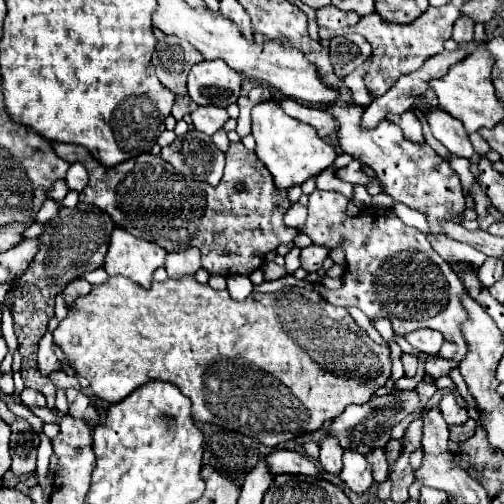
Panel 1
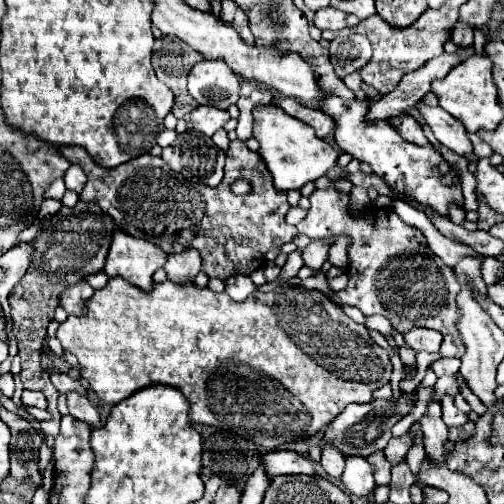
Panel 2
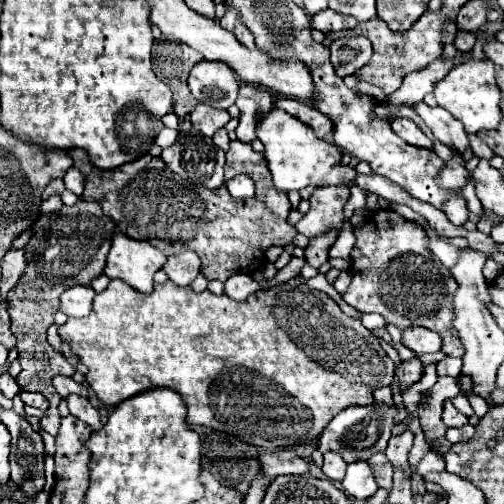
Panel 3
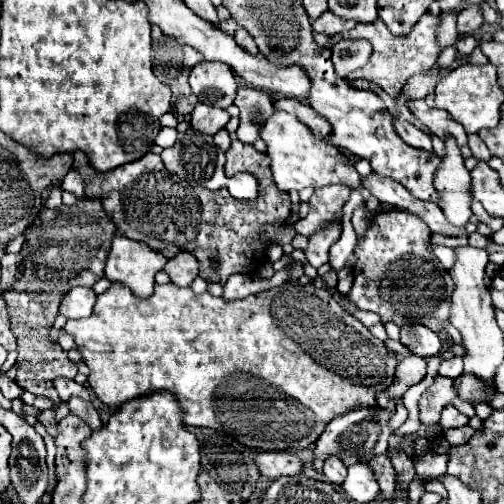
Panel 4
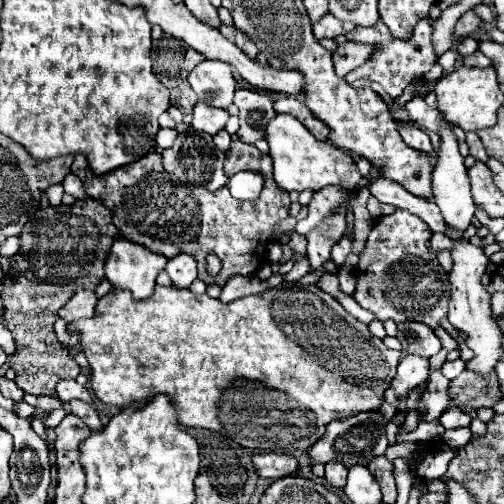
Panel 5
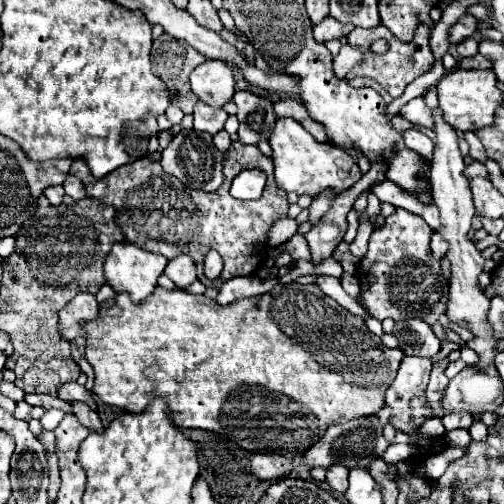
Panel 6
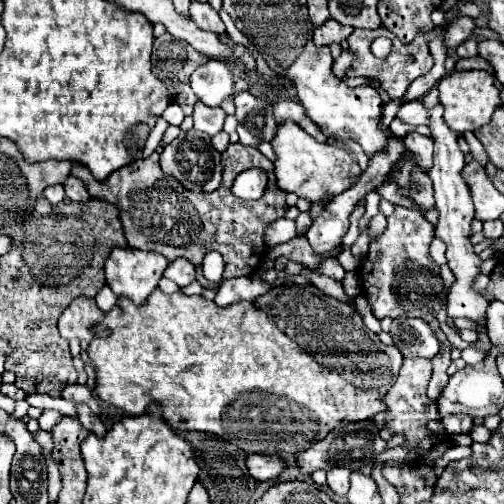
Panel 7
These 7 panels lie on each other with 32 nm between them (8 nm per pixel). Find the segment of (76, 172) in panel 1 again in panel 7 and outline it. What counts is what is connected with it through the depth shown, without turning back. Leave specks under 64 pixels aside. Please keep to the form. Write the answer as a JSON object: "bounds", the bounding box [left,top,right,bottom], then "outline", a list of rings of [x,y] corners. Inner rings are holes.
{"bounds":[64,176,90,202],"outline":[[[68,176],[66,182],[64,182],[64,190],[66,190],[66,196],[72,200],[72,202],[86,202],[90,198],[84,182],[80,178],[74,178],[74,176]]]}

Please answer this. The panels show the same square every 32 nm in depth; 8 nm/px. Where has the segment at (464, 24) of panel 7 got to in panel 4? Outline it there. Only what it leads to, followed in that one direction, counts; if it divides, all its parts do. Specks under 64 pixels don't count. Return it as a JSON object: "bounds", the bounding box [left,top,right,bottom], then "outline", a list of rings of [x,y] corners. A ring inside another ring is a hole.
{"bounds":[458,6,484,36],"outline":[[[470,6],[464,12],[460,12],[460,16],[458,16],[458,36],[476,34],[482,24],[484,24],[484,18],[482,18],[482,12],[478,10],[478,6]]]}

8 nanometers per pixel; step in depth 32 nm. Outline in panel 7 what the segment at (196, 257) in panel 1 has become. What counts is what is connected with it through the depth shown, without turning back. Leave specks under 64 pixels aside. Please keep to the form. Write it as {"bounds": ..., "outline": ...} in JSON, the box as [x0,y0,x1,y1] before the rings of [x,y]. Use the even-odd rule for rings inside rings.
{"bounds":[164,258,196,288],"outline":[[[178,258],[178,260],[168,264],[164,276],[168,280],[174,280],[180,288],[184,288],[184,286],[188,286],[190,282],[196,280],[196,268],[186,258]]]}

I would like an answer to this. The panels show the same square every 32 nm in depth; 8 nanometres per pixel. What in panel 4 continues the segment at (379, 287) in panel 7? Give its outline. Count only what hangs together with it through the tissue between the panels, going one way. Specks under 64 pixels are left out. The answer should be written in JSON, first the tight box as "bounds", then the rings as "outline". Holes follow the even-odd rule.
{"bounds":[348,210,452,332],"outline":[[[392,210],[392,212],[378,214],[372,220],[366,236],[358,242],[354,250],[358,262],[354,266],[354,286],[348,294],[348,300],[352,300],[362,310],[376,312],[382,322],[394,322],[398,326],[424,324],[434,332],[444,330],[444,322],[450,316],[452,280],[448,276],[448,270],[442,268],[442,264],[432,252],[430,234],[432,234],[430,228],[418,216],[412,216],[408,212]]]}

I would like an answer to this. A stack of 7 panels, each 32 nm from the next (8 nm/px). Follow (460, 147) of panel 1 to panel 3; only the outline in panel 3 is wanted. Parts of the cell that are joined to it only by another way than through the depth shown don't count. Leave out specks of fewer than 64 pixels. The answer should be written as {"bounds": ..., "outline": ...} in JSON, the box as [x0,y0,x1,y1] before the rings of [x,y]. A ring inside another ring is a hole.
{"bounds":[412,102,468,152],"outline":[[[416,102],[412,108],[418,112],[418,116],[424,120],[424,124],[432,130],[434,138],[438,138],[444,144],[452,144],[458,152],[464,152],[468,148],[466,130],[444,108],[438,108],[438,106],[430,108],[424,102]]]}

